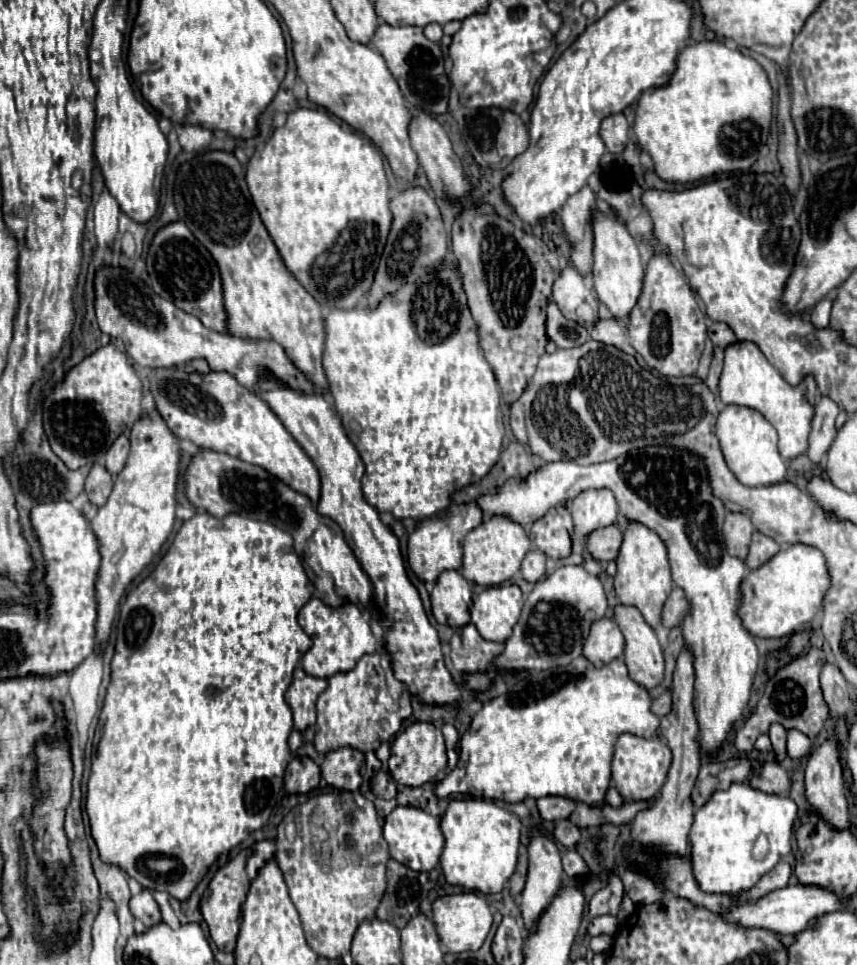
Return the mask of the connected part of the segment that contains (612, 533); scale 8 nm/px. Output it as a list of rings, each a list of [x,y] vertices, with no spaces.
[[[609,525],[609,527],[603,527],[603,529],[591,531],[587,535],[585,549],[597,561],[613,561],[619,553],[621,541],[623,541],[623,533],[615,525]]]

